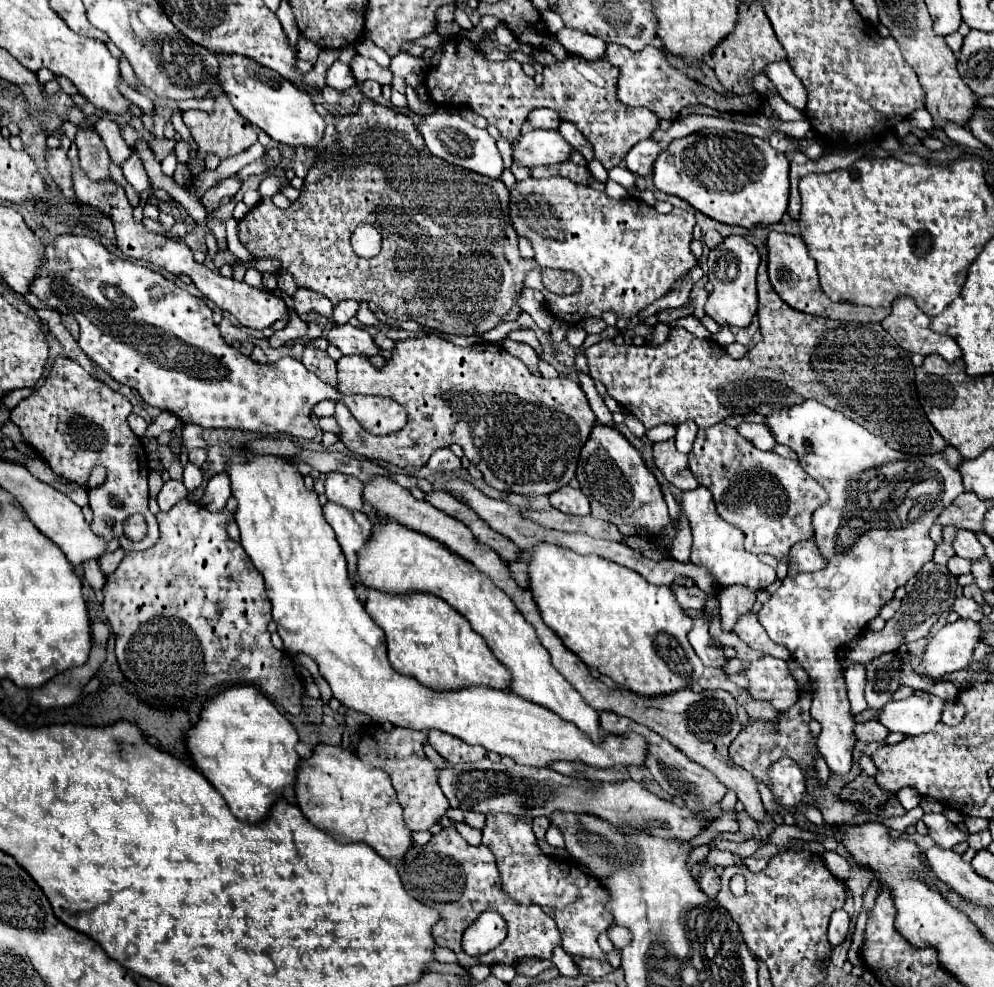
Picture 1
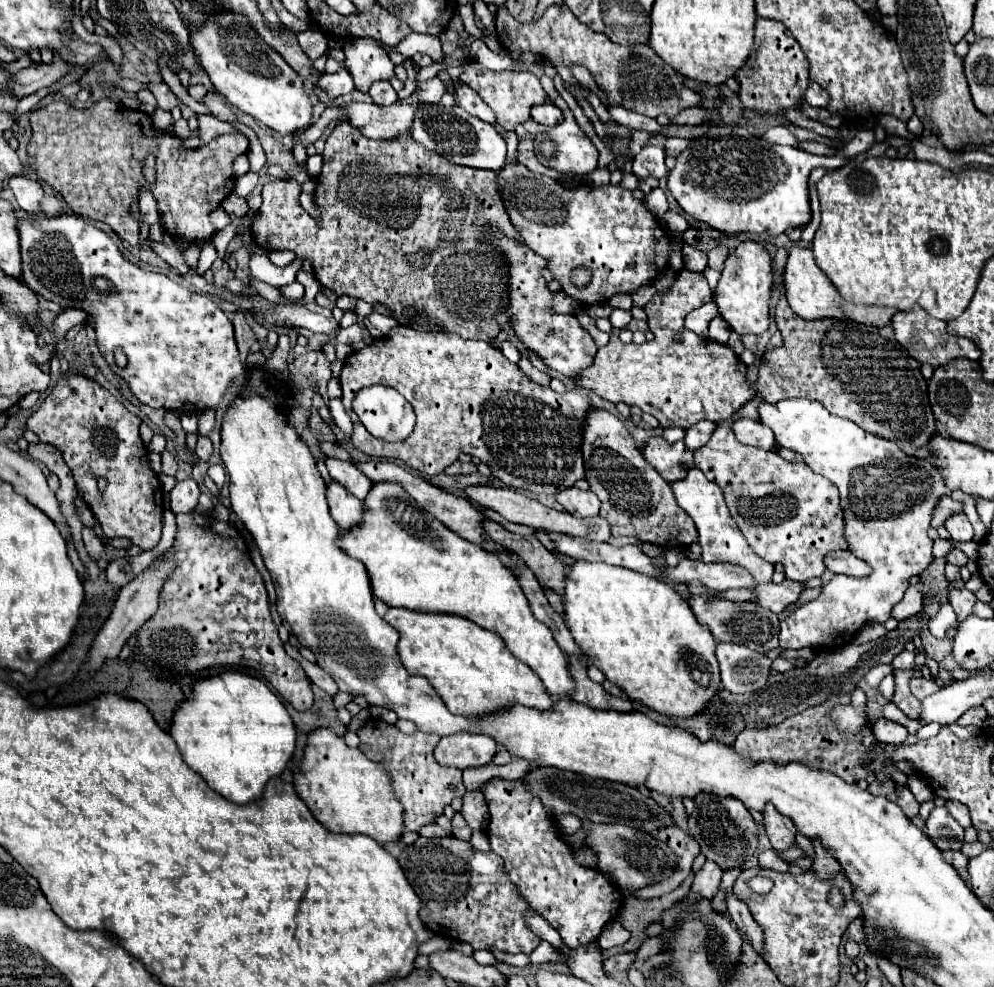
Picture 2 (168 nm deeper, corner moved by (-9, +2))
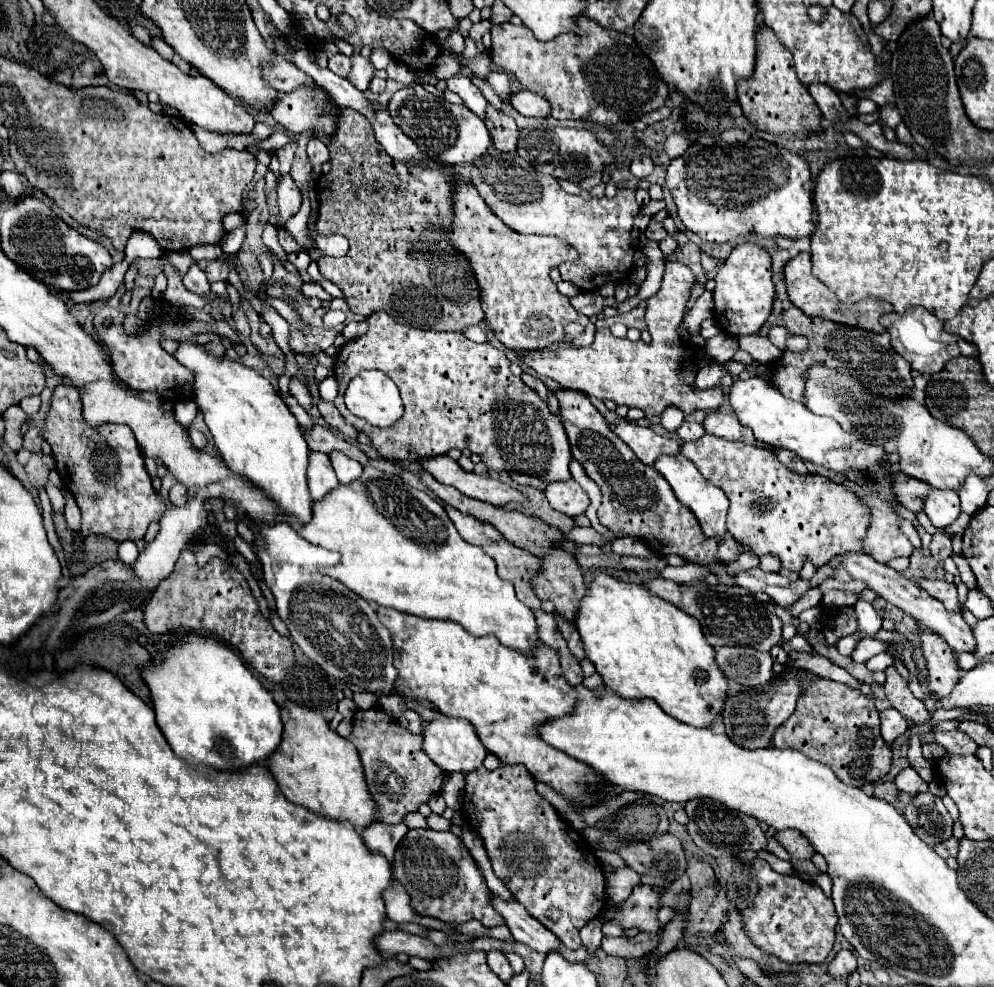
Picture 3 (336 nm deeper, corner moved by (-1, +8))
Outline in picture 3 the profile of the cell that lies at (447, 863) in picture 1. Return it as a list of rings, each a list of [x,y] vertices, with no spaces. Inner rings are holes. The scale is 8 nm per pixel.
[[[430,828],[408,830],[408,834],[400,842],[396,856],[394,856],[394,872],[396,872],[396,878],[406,886],[406,890],[410,894],[410,906],[420,916],[432,916],[432,918],[438,918],[442,922],[480,920],[486,928],[494,928],[494,926],[504,924],[504,918],[490,904],[490,898],[488,898],[490,890],[486,886],[482,872],[478,870],[470,852],[462,846],[462,840],[458,836],[454,836],[452,832],[436,832]]]

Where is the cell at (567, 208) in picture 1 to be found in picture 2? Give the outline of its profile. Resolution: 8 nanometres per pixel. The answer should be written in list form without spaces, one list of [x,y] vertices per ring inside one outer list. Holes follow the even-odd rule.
[[[506,164],[500,170],[498,188],[504,200],[504,206],[508,210],[508,216],[512,224],[516,226],[518,234],[542,258],[546,258],[548,270],[554,274],[554,280],[562,284],[564,294],[570,298],[576,298],[584,306],[592,304],[604,304],[614,294],[634,294],[640,286],[652,284],[660,272],[668,266],[668,258],[674,252],[674,238],[670,236],[670,230],[664,228],[654,214],[644,206],[642,200],[634,198],[630,190],[624,190],[620,186],[578,186],[578,188],[566,188],[560,182],[530,172],[522,164]],[[576,266],[584,266],[592,270],[592,280],[586,288],[576,288],[570,282],[570,272]]]

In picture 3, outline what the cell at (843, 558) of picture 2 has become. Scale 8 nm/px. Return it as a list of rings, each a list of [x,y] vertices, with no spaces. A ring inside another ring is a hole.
[[[858,552],[858,554],[846,554],[842,558],[842,566],[848,570],[848,574],[856,580],[864,580],[878,596],[882,596],[886,602],[898,606],[900,610],[908,612],[918,624],[932,628],[936,634],[944,636],[950,644],[950,648],[954,652],[974,652],[974,634],[972,628],[966,624],[966,620],[962,618],[960,612],[950,612],[946,610],[940,600],[934,600],[932,596],[928,596],[924,590],[920,590],[916,584],[912,584],[908,578],[904,578],[902,574],[898,574],[896,570],[888,568],[886,564],[878,564],[876,560],[872,560],[870,556]]]

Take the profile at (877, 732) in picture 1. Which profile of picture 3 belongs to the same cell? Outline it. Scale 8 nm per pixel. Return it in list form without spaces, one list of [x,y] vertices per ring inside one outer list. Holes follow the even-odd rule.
[[[888,708],[884,712],[880,712],[880,720],[882,720],[882,738],[892,744],[896,738],[900,738],[906,730],[908,730],[908,720],[898,714],[896,708]]]

